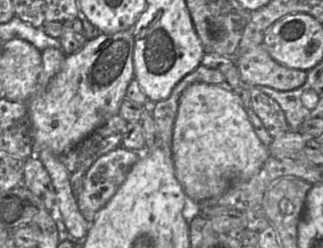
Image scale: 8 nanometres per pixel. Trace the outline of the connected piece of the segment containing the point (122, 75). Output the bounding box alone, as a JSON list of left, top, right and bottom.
[26,29,134,156]

